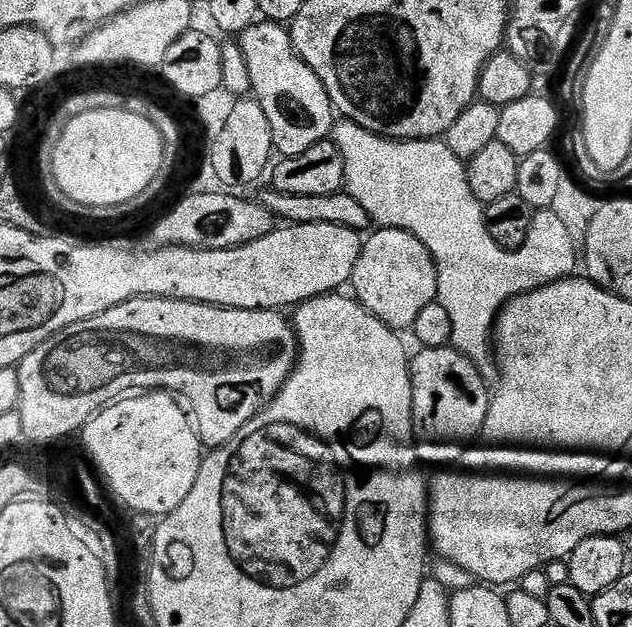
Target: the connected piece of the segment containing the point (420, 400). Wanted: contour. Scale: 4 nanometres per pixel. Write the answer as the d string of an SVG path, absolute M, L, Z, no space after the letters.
M451 345L420 348L417 351L410 358L416 456L421 463L429 462L432 466L440 466L436 468L448 468L459 463L464 451L484 433L490 382L481 376L475 362L452 349Z

